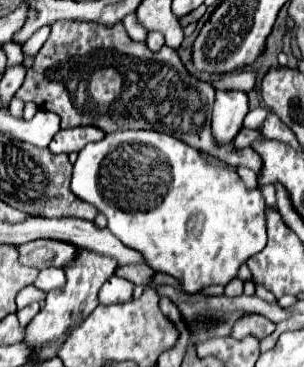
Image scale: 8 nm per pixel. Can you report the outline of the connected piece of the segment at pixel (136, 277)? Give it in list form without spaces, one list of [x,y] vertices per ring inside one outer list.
[[[127,264],[127,266],[119,266],[115,270],[115,276],[125,278],[125,280],[133,282],[135,286],[139,286],[139,284],[143,284],[147,280],[147,276],[151,278],[153,272],[145,264]]]

